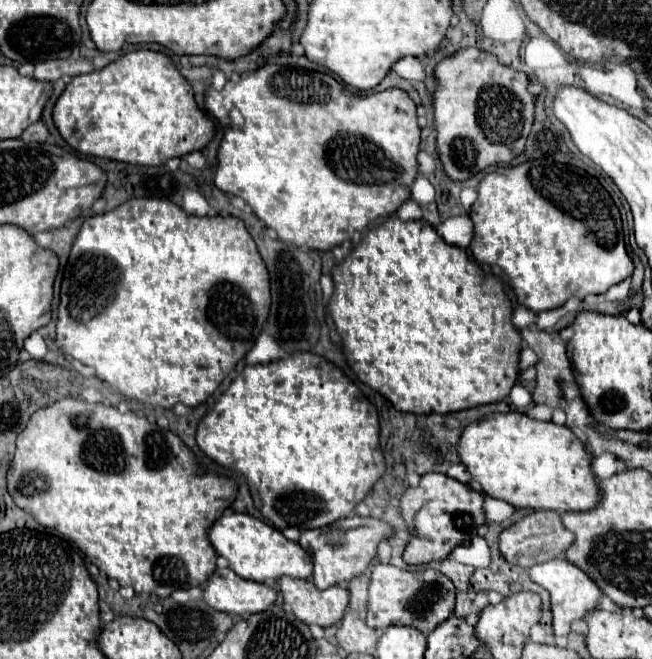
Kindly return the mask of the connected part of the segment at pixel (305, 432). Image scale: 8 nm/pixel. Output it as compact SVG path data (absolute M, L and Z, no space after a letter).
M294 352L288 358L280 358L274 360L270 364L254 364L254 366L244 366L242 372L236 374L236 378L232 380L232 384L228 386L228 390L216 400L216 404L212 406L212 410L206 412L206 416L200 420L198 430L196 430L196 442L198 448L216 464L220 464L222 468L234 470L238 474L242 474L248 480L248 490L252 494L254 506L262 510L262 516L278 530L294 526L298 530L310 530L310 528L320 528L326 524L332 524L340 518L348 518L354 514L356 504L360 504L366 494L370 492L372 484L384 474L386 464L384 464L384 456L382 450L378 446L378 412L376 408L366 400L366 396L358 390L358 386L344 374L340 372L340 368L336 368L334 364L330 364L326 358L310 354L310 352Z

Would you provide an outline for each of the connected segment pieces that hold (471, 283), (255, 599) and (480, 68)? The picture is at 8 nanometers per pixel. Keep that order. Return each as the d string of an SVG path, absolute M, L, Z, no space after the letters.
M398 216L386 218L380 226L374 226L372 230L368 230L366 236L360 240L360 244L356 244L346 254L346 258L334 266L332 280L334 280L334 292L328 300L328 312L334 322L336 334L340 336L342 354L344 354L348 366L352 368L352 372L358 376L358 380L368 384L372 390L380 392L384 398L388 398L396 410L416 412L416 414L432 414L432 412L448 414L448 412L472 408L478 404L502 400L510 392L510 388L518 376L518 354L520 354L520 346L522 346L522 338L510 322L512 302L506 296L504 286L498 278L494 278L492 274L486 276L482 272L482 268L476 262L472 262L464 250L448 246L426 220L404 222Z
M216 568L204 586L204 602L226 614L248 618L264 612L276 600L276 590L266 584L236 576L230 568Z
M462 48L440 60L434 76L436 152L450 180L468 180L492 164L510 162L524 150L534 122L534 96L526 90L524 72L498 64L494 54Z

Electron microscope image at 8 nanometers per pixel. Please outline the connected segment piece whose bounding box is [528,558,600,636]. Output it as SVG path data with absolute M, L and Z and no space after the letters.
M548 560L528 568L528 576L532 582L544 586L550 592L550 610L552 610L552 628L554 636L566 636L570 632L570 622L584 618L584 614L598 606L600 588L576 566L566 560Z

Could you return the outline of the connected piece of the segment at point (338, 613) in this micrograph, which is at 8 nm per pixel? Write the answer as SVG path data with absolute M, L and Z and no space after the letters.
M282 576L278 588L284 602L292 608L292 614L304 624L332 626L340 622L348 606L348 590L342 586L318 590L310 580Z

